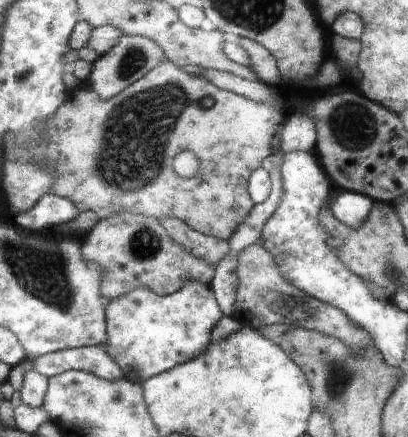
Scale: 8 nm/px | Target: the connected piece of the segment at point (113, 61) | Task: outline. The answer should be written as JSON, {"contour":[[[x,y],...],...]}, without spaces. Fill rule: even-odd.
{"contour":[[[124,35],[122,42],[106,55],[99,56],[93,62],[94,71],[89,84],[104,100],[112,99],[132,84],[146,77],[155,67],[163,64],[169,57],[166,50],[154,40],[146,36]]]}

